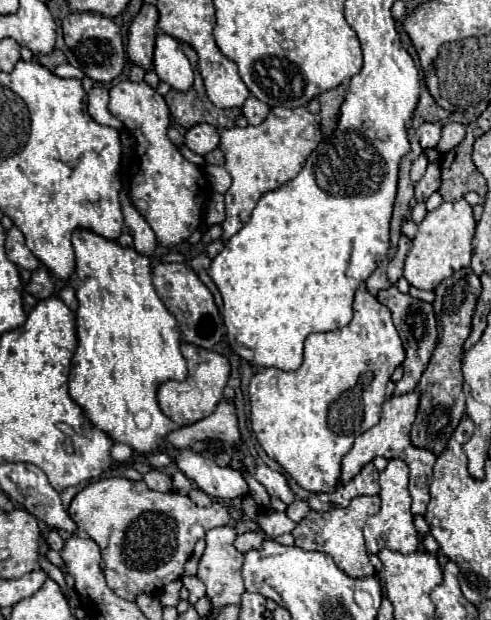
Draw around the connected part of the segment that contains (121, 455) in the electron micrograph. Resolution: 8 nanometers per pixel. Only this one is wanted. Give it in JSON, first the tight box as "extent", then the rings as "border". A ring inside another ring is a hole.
{"extent":[112,444,132,462],"border":[[[114,444],[112,448],[112,458],[118,460],[118,462],[126,462],[130,456],[132,456],[132,448],[128,444]]]}

